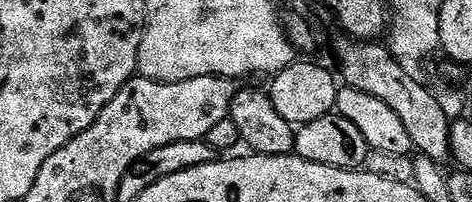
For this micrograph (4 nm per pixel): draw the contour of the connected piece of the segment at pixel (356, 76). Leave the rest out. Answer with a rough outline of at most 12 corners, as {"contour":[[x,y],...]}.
{"contour":[[380,42],[333,45],[340,80],[384,101],[412,148],[450,158],[439,98]]}

